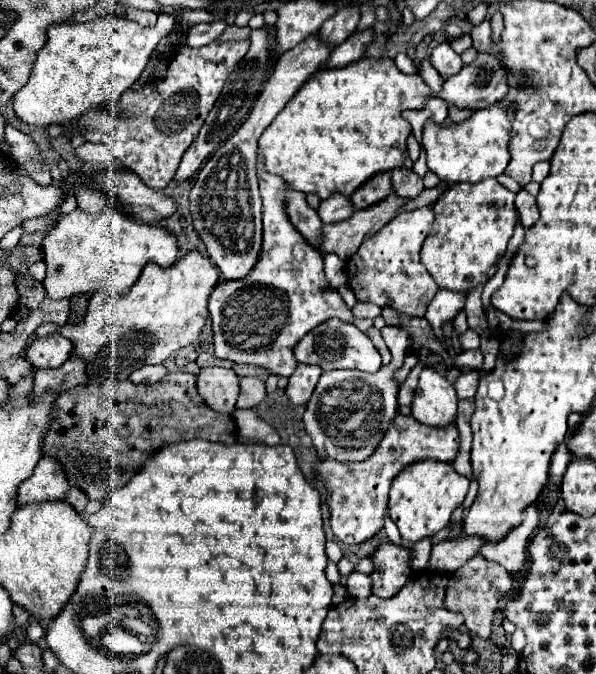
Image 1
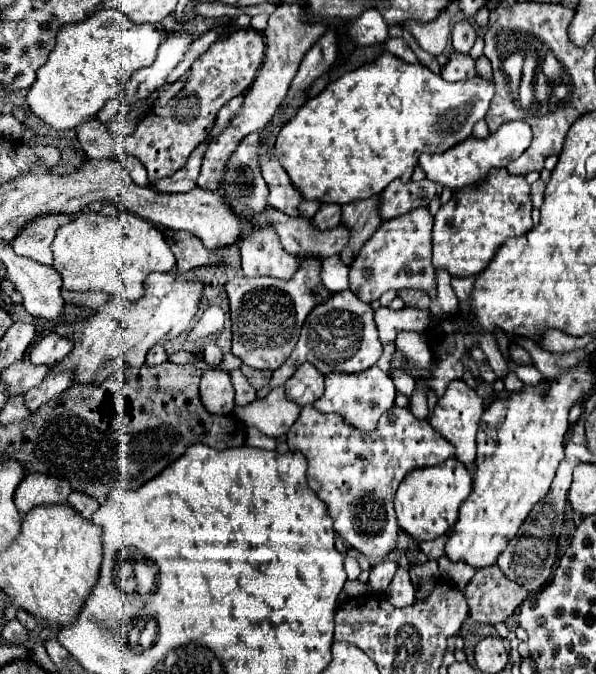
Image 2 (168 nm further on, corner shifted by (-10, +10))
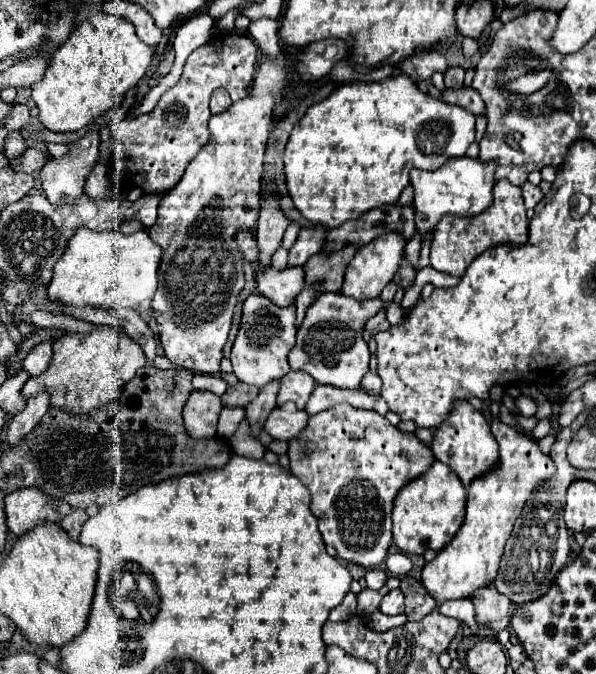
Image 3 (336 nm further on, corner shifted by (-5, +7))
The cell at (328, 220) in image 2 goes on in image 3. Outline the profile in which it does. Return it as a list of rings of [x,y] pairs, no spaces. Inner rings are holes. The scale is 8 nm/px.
[[[320,225],[314,229],[300,229],[300,235],[288,253],[288,267],[302,267],[314,253],[322,249],[324,237],[326,229],[322,229]]]

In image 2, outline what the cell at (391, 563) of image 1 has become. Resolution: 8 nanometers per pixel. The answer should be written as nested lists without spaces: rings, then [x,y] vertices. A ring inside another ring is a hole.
[[[401,566],[397,568],[397,572],[395,572],[395,576],[393,576],[391,584],[389,584],[389,596],[387,598],[397,608],[403,608],[403,606],[407,606],[407,604],[413,602],[413,598],[415,598],[415,586],[411,582],[409,570],[405,570]]]

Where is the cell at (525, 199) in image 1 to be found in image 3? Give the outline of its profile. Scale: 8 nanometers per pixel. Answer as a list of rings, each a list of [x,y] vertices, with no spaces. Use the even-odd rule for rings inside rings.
[[[528,181],[522,185],[522,193],[524,193],[524,201],[526,201],[526,207],[528,209],[534,209],[542,201],[542,197],[544,197],[542,191],[540,191],[540,187],[534,187]]]

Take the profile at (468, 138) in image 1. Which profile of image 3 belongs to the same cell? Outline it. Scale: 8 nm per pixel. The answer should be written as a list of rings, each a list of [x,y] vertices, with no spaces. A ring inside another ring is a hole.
[[[454,159],[442,165],[434,173],[422,173],[420,169],[410,171],[410,183],[414,187],[414,221],[420,239],[424,241],[426,233],[434,233],[438,221],[444,215],[476,217],[492,205],[492,187],[494,187],[494,163],[482,163],[478,159]]]

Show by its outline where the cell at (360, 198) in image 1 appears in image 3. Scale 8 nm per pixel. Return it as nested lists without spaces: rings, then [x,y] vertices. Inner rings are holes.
[[[350,245],[346,249],[340,249],[338,253],[324,257],[320,253],[316,253],[314,257],[310,257],[310,261],[304,265],[304,273],[306,273],[306,285],[314,285],[318,283],[320,289],[316,291],[316,297],[320,297],[322,293],[338,293],[342,289],[342,281],[344,281],[344,271],[350,263],[350,259],[354,257],[356,249],[350,249]]]

